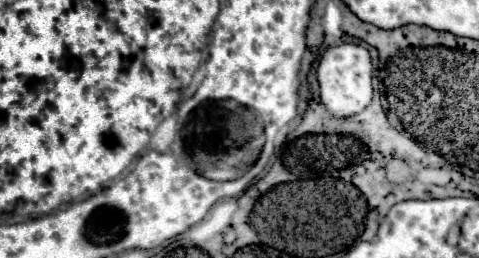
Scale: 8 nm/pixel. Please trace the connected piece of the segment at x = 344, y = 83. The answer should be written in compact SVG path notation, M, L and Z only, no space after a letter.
M342 43L336 47L324 49L316 69L316 79L320 85L320 103L338 119L358 115L374 99L374 65L372 55L366 47L356 43Z

